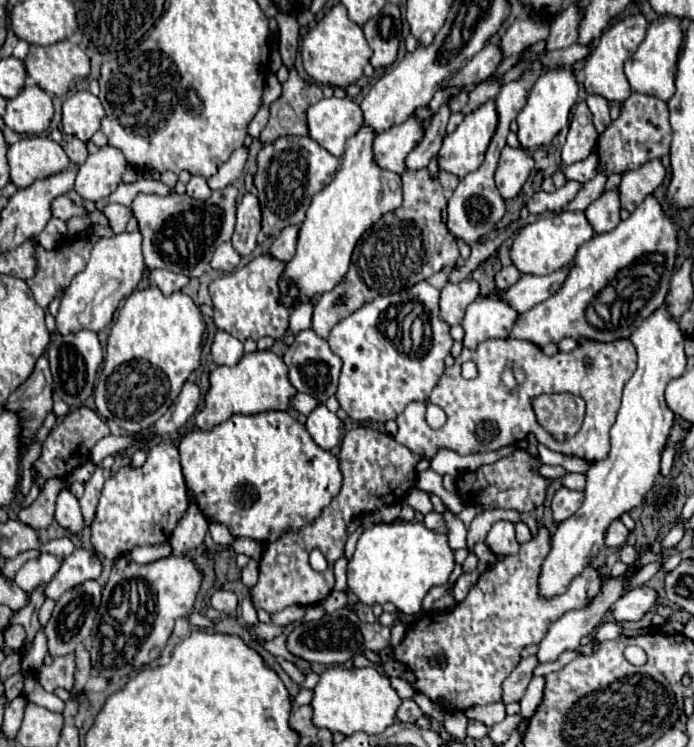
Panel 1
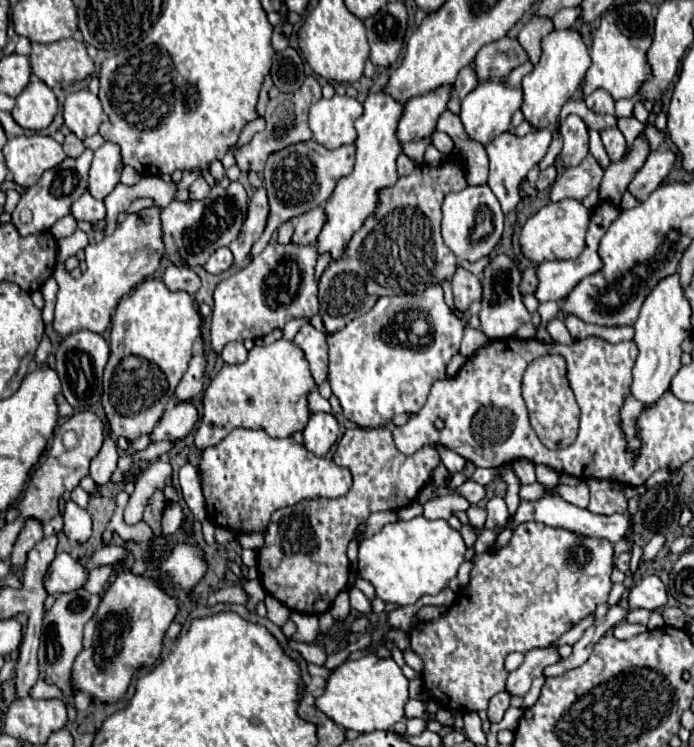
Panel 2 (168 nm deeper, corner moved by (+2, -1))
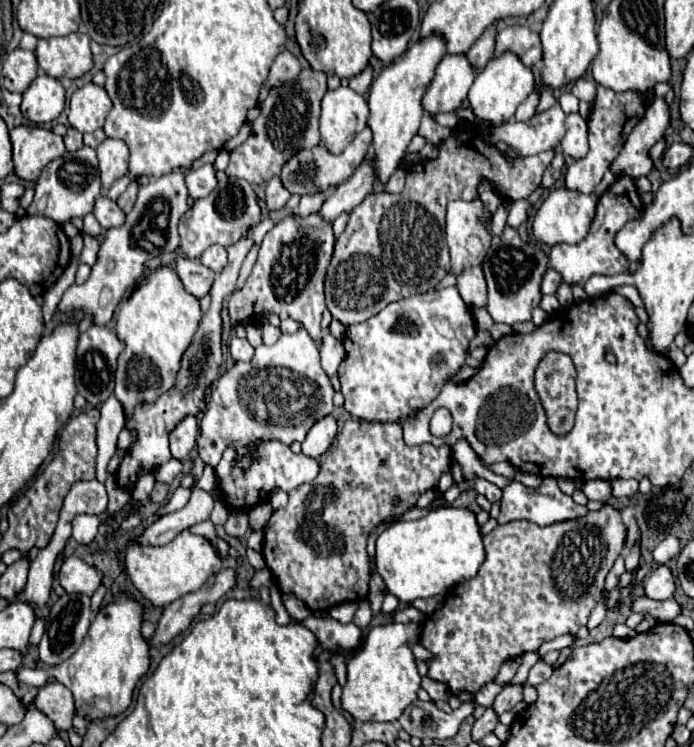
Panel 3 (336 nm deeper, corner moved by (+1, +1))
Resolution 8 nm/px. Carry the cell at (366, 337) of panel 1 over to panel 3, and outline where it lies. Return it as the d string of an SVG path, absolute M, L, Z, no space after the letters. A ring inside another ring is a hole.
M451 286L451 288L445 288L445 290L431 290L431 292L425 292L425 294L417 294L417 296L409 296L409 298L403 298L399 302L393 302L389 304L385 310L381 310L379 314L375 314L373 318L369 318L367 322L361 322L361 324L353 324L347 328L345 332L345 350L347 350L347 356L343 358L341 366L339 366L339 376L341 376L341 392L345 396L345 410L351 412L353 418L359 418L359 420L369 420L369 422L399 422L399 420L405 420L407 416L411 416L413 412L419 412L423 410L425 406L429 406L433 402L433 398L441 392L443 384L449 382L459 370L461 366L465 364L465 356L467 356L467 348L469 348L469 342L473 340L475 336L475 320L473 320L473 312L471 308L463 302L463 298L459 296L457 288Z

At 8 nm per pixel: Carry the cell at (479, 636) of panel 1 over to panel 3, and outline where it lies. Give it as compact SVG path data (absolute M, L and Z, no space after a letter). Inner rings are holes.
M603 504L595 512L587 512L581 520L563 520L549 526L537 526L529 520L513 520L509 524L497 524L485 536L487 558L477 576L453 588L443 606L435 610L421 632L421 644L433 652L433 660L427 662L429 678L443 682L451 692L469 690L477 692L485 684L493 682L499 666L525 652L537 650L543 642L549 642L563 634L575 634L587 624L591 610L597 606L603 594L603 584L609 568L619 558L625 544L625 524L621 510L613 504Z

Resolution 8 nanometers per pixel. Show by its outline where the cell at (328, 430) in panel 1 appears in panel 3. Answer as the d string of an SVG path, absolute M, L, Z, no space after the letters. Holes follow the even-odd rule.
M325 416L323 420L319 420L307 434L303 446L303 454L309 458L319 460L321 454L325 454L333 442L337 434L337 422L333 416Z

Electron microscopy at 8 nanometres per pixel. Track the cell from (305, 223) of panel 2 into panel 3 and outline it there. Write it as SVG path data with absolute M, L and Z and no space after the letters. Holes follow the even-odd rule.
M363 164L353 172L353 176L339 184L325 200L323 208L319 210L319 214L325 220L335 220L341 212L351 212L357 204L361 204L361 200L365 200L367 194L371 194L375 190L377 180L373 180L373 168L369 168L369 164Z

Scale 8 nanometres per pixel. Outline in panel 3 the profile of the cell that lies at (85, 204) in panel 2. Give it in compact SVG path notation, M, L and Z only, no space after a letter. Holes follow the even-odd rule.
M105 194L95 200L93 214L95 214L95 218L99 220L99 224L101 224L105 230L117 228L117 226L121 226L121 224L125 222L125 212L117 206L117 202L109 200Z

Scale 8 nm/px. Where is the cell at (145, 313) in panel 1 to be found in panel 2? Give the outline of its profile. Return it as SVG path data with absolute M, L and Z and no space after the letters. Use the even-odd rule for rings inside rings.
M144 280L132 294L124 296L112 316L110 328L110 360L104 370L104 392L102 406L108 418L108 424L116 436L134 440L142 434L148 434L158 424L160 416L166 410L166 404L172 400L174 390L188 368L188 362L194 354L192 346L200 336L202 318L194 306L194 300L186 292L170 292L162 280Z

